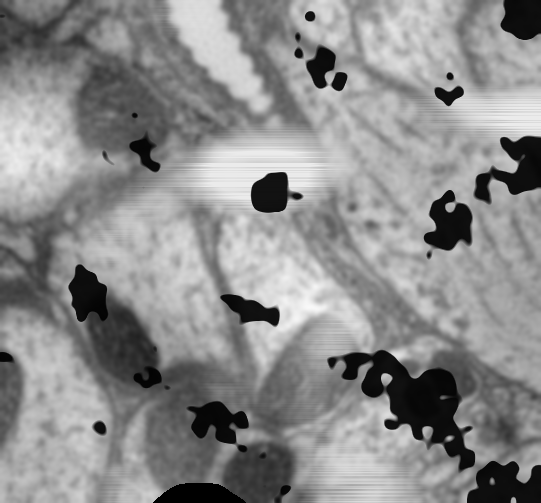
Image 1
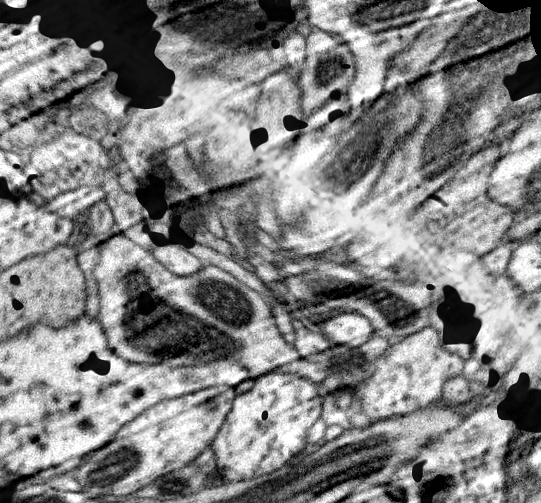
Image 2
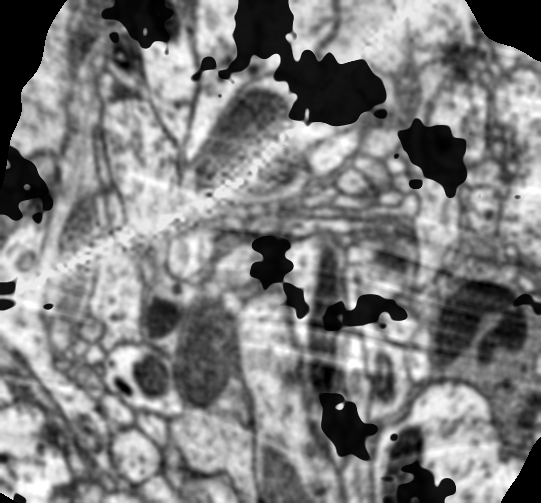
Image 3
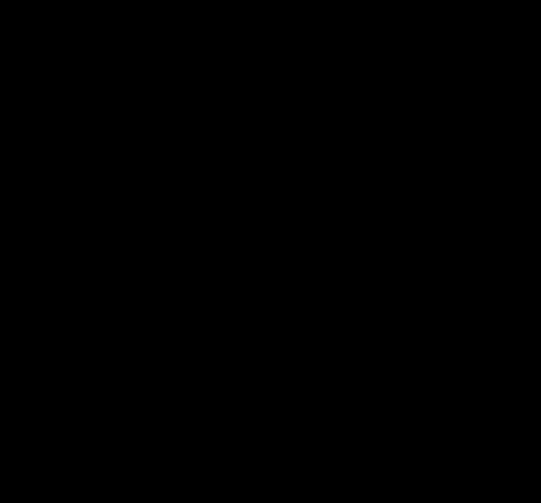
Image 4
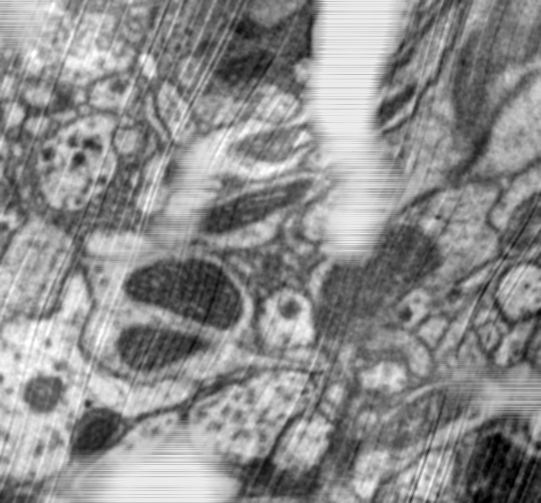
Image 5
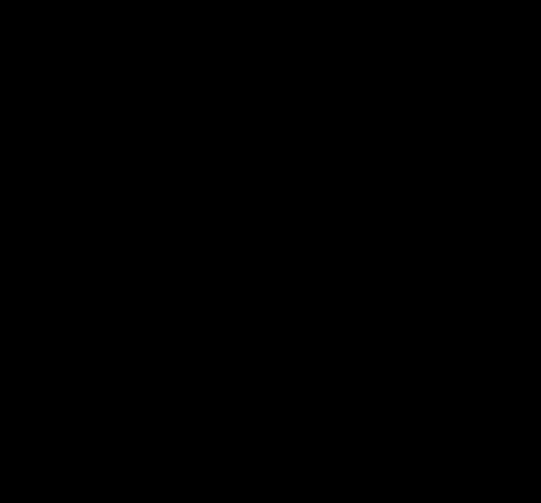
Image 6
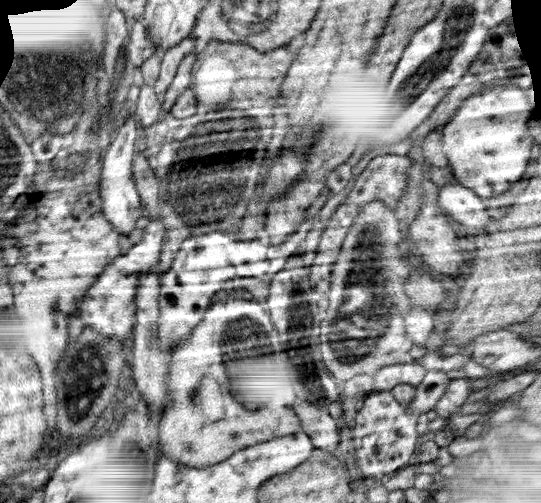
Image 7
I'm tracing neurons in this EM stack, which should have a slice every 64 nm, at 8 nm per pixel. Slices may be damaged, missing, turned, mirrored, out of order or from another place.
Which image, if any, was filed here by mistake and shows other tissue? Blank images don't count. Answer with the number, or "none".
1

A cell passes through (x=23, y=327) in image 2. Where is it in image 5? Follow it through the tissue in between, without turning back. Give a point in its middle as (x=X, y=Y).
(x=29, y=279)

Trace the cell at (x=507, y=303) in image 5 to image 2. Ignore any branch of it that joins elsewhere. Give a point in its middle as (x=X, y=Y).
(x=532, y=269)

